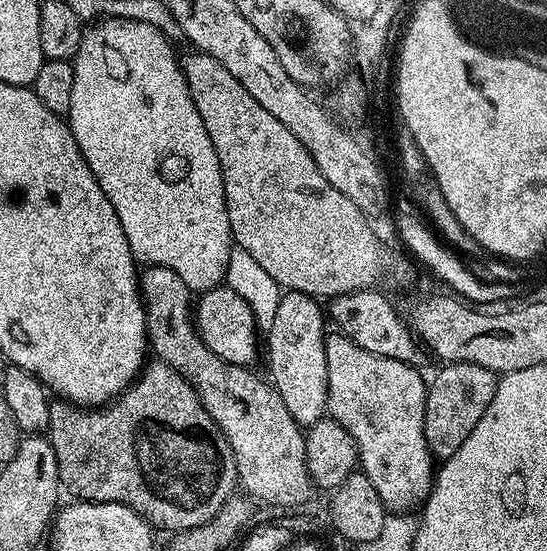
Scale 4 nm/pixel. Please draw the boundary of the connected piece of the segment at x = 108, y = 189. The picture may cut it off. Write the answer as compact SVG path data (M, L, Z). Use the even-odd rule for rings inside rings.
M110 17L89 24L84 30L84 38L72 61L74 67L74 88L70 98L70 111L66 120L74 139L78 143L78 151L86 159L90 171L94 171L94 179L98 179L98 187L110 199L114 211L118 211L118 223L122 223L122 231L126 231L126 243L130 243L130 251L136 256L141 266L157 265L170 267L182 283L193 291L213 289L221 284L227 275L227 260L234 246L230 215L226 211L224 184L222 183L222 167L218 163L218 151L214 151L214 143L210 143L210 135L206 135L206 123L202 123L202 115L198 115L198 107L194 107L194 99L190 99L190 87L184 78L184 70L174 50L173 42L165 37L158 27L150 27L150 23L138 23L134 19Z

